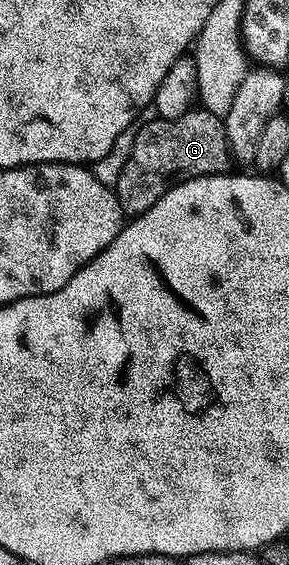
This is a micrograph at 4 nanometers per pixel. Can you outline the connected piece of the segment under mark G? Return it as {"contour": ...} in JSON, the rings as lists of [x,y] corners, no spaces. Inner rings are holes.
{"contour":[[[190,109],[183,117],[162,119],[153,117],[150,123],[136,128],[137,136],[131,149],[131,157],[127,165],[123,165],[123,173],[119,173],[119,181],[115,188],[117,200],[126,216],[136,217],[143,214],[159,197],[163,197],[175,185],[188,179],[202,180],[206,175],[223,175],[234,166],[234,155],[230,150],[227,133],[224,131],[225,121],[220,115],[212,115],[204,109]]]}

